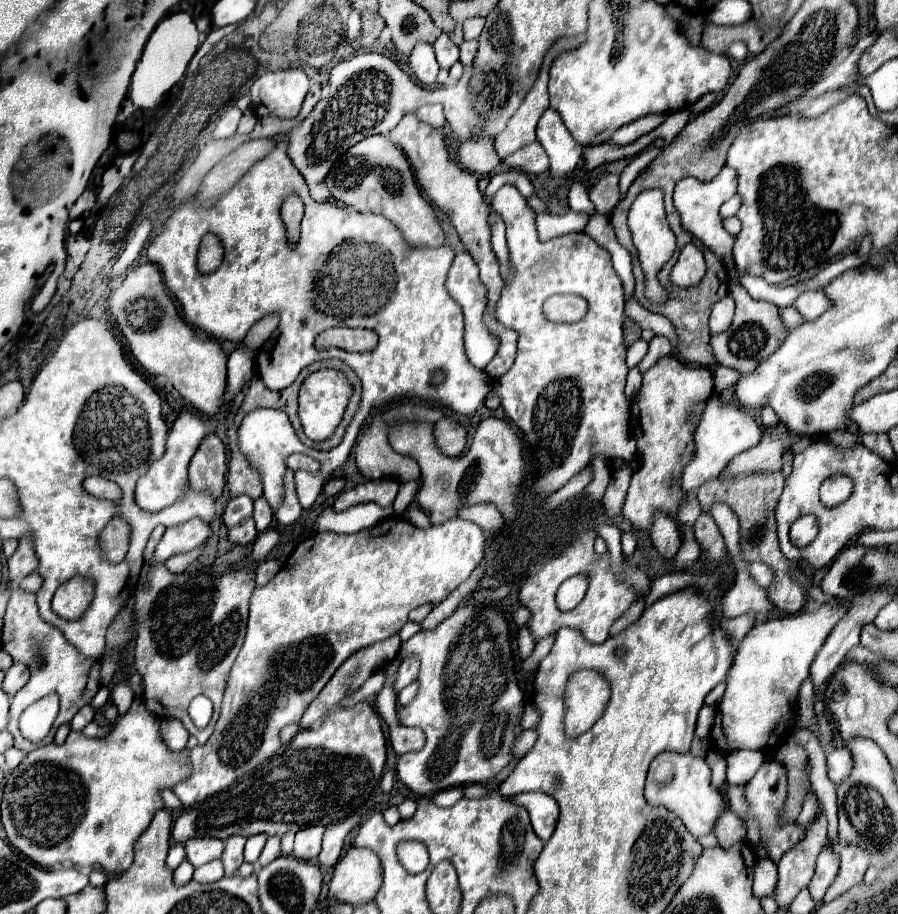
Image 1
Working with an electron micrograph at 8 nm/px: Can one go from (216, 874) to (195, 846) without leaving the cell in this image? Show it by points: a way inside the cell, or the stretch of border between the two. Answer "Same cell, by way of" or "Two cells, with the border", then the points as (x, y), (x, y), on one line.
Two cells, with the border (196, 869), (200, 868), (201, 866), (204, 866), (205, 864), (207, 864), (207, 862), (212, 862), (213, 860), (220, 859)

